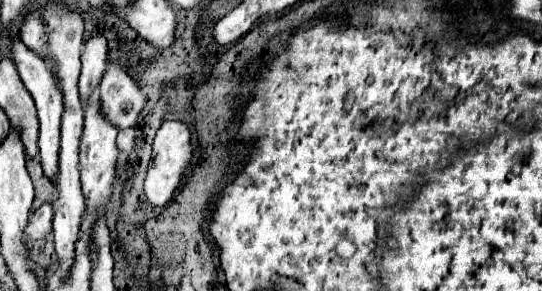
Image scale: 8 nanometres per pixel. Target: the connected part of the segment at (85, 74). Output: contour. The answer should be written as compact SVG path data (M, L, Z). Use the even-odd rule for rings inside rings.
M94 35L84 41L82 49L82 71L80 71L80 97L82 103L88 103L88 97L98 87L104 67L106 67L106 39L102 35Z

